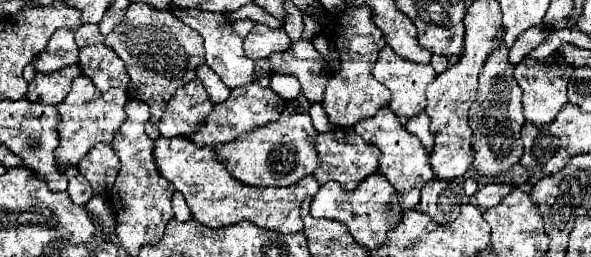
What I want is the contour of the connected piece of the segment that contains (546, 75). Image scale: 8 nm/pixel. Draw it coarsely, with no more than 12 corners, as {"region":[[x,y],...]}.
{"region":[[560,52],[524,58],[514,78],[524,116],[548,124],[568,102],[574,68]]}

